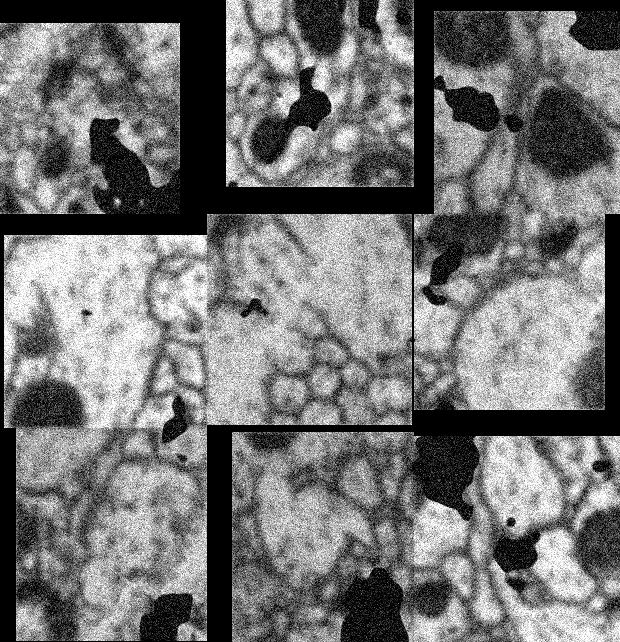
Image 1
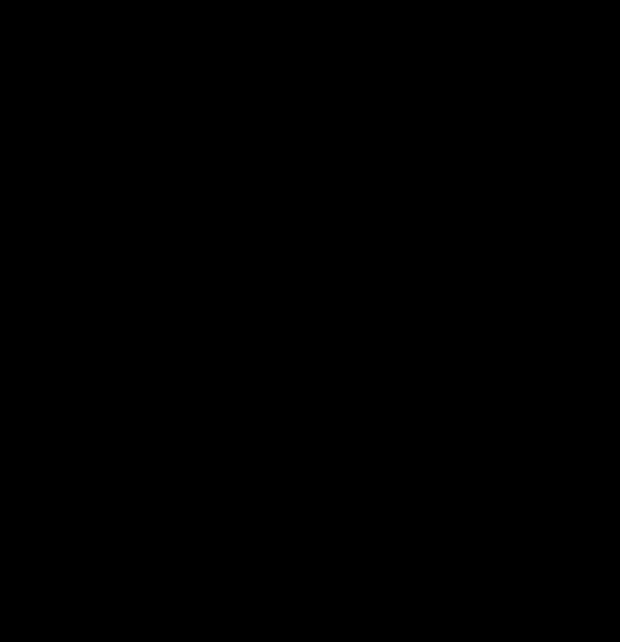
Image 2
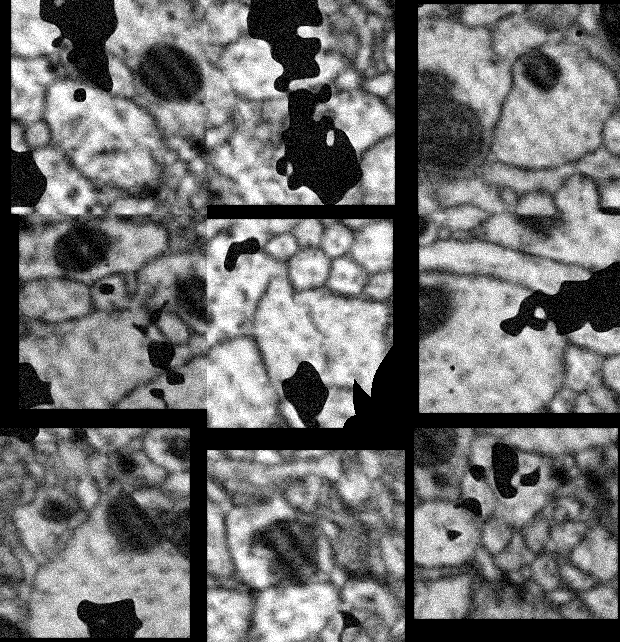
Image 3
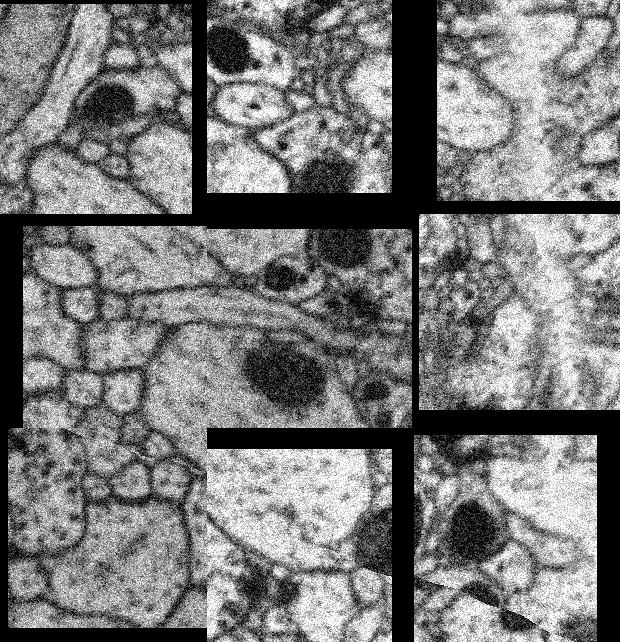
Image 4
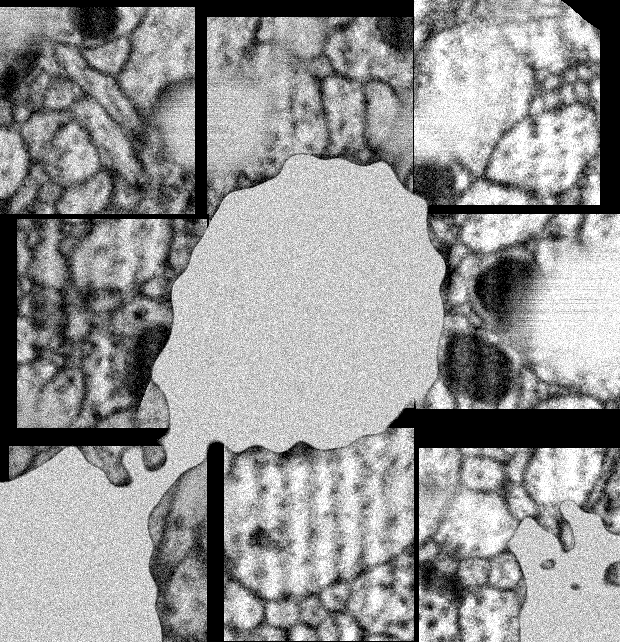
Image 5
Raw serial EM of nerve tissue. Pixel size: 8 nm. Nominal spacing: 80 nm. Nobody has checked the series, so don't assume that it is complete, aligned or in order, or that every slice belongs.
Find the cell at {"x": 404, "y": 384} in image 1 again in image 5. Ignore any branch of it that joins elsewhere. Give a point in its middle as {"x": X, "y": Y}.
{"x": 241, "y": 610}

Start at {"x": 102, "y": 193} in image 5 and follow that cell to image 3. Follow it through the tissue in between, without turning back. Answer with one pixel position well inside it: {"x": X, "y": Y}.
{"x": 221, "y": 23}

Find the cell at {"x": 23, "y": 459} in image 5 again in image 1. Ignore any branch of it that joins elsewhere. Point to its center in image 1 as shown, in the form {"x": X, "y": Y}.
{"x": 277, "y": 52}

